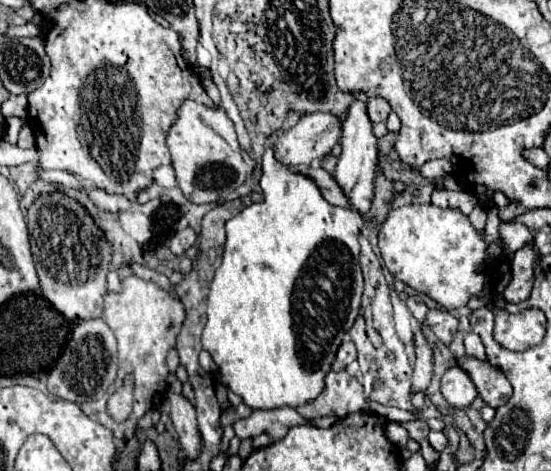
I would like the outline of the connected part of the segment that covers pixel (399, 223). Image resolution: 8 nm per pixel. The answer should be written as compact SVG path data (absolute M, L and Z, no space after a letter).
M433 204L401 206L391 210L379 230L379 248L391 274L407 286L431 296L443 308L465 306L471 296L485 296L491 274L485 266L487 252L483 234L459 210L441 210Z

